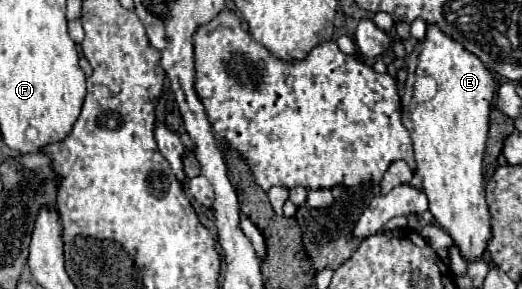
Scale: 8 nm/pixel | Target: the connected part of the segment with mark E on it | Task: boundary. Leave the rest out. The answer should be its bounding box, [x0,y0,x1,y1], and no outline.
[401,24,495,262]

